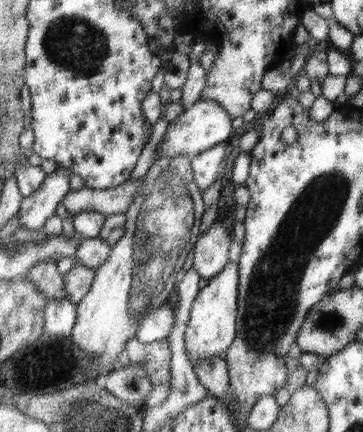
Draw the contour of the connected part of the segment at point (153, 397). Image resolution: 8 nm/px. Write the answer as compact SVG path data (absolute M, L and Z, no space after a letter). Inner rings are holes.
M136 337L129 340L129 348L125 352L134 363L146 363L147 375L151 377L152 392L149 393L143 401L145 409L152 408L167 399L170 394L170 359L171 348L169 342L165 339L159 339L153 342L143 344L137 342Z

